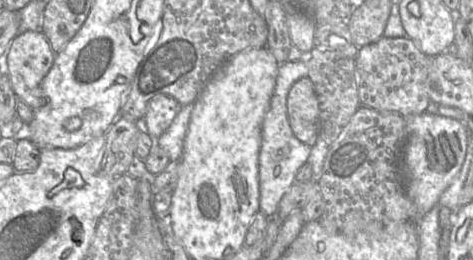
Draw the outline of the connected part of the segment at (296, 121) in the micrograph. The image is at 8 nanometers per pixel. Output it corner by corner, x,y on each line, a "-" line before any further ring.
309,77
296,81
287,97
290,127
301,142
313,146
319,138
319,102

